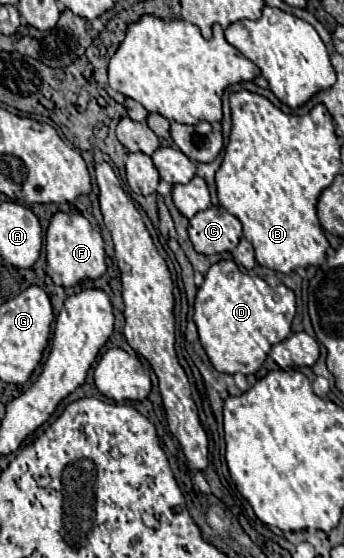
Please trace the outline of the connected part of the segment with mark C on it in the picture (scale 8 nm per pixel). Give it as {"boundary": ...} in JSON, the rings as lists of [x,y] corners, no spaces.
{"boundary":[[[208,207],[190,219],[188,235],[202,255],[234,251],[242,239],[242,223],[224,207]]]}

